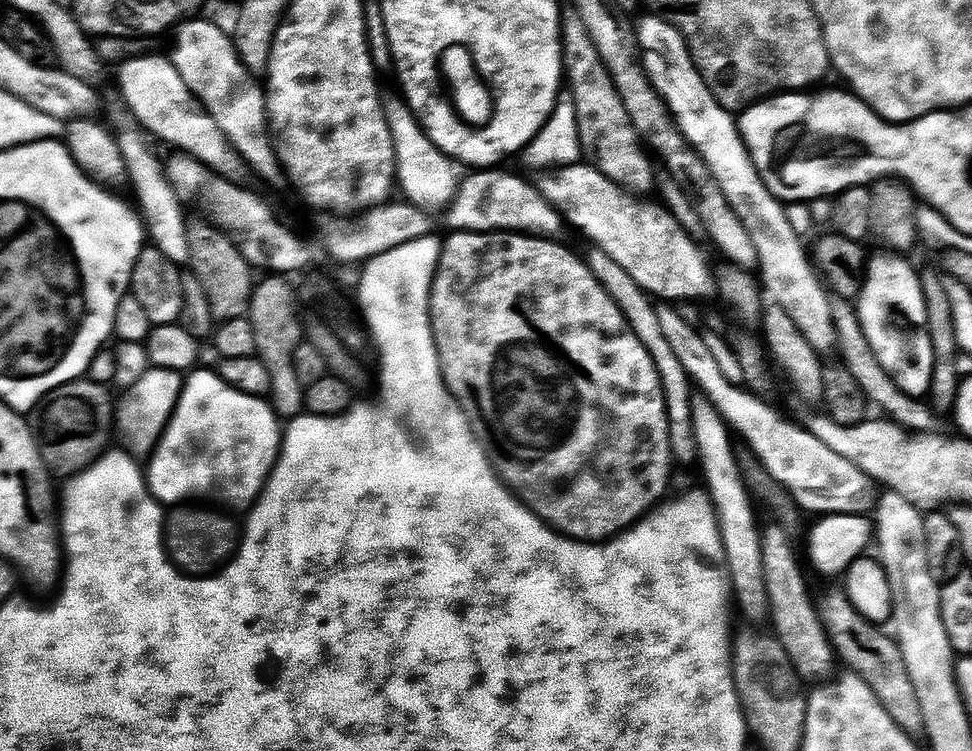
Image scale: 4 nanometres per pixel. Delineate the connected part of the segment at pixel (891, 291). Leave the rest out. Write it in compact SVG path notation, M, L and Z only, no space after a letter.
M888 254L892 256L876 256L867 261L866 264L866 275L864 277L864 286L860 290L858 297L858 313L860 317L860 324L862 330L865 332L866 341L869 342L870 346L873 348L874 354L877 356L878 362L882 366L882 370L886 372L893 380L894 383L905 392L906 395L915 398L924 398L929 395L931 390L931 376L932 371L934 370L935 358L934 358L934 346L931 345L930 330L928 329L927 324L927 308L926 308L926 298L923 296L923 286L921 284L921 277L918 275L918 272L911 268L907 264L907 259L901 258L896 254Z

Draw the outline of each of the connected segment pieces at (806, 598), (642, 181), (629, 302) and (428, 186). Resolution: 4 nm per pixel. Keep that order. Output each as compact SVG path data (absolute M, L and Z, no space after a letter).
M764 530L763 534L760 537L761 540L761 550L762 550L762 566L765 567L765 582L766 582L766 594L769 595L769 610L771 612L770 624L771 627L776 627L776 632L774 632L775 639L779 640L781 646L784 648L784 653L788 655L788 663L792 665L793 668L796 669L797 676L800 677L801 681L808 682L808 680L820 680L816 682L824 682L829 679L828 676L831 674L835 668L838 668L838 657L835 652L832 650L832 643L828 641L828 635L826 634L826 630L824 629L824 623L820 621L820 613L818 611L817 605L814 603L814 596L812 600L812 596L808 593L808 586L804 582L804 574L800 570L800 564L797 558L794 556L794 552L792 550L792 546L789 540L786 538L785 534L780 530Z
M571 6L563 7L560 11L560 39L564 42L566 84L572 87L570 99L577 110L577 134L587 163L606 174L606 178L626 192L641 194L650 191L656 176L648 161L649 153L636 135L630 114L626 114L626 106L602 58L598 58L598 50L594 42L590 42L590 34L586 34L582 18L578 18L576 9Z
M597 250L590 252L589 256L586 256L588 269L592 271L594 278L598 278L598 282L606 290L606 294L610 294L610 298L614 298L614 302L618 306L618 310L622 310L626 322L632 327L634 334L638 334L638 342L642 342L642 346L646 346L650 358L654 358L654 366L658 370L658 378L662 378L662 388L666 398L670 446L674 446L674 450L678 454L678 462L682 466L695 465L698 457L694 426L692 425L692 386L682 362L678 362L674 350L670 350L670 342L666 342L665 336L662 335L662 326L658 323L656 307L650 299L649 293L642 291L638 282L634 282L634 278L630 278L630 274L626 274L626 270L622 270L622 266L618 266L618 262L614 262L614 258L610 258L610 254Z
M399 97L385 101L384 117L390 127L391 138L394 140L396 182L405 196L405 201L424 215L434 218L461 191L468 174L467 167L459 160L445 155L420 127L415 115L408 105Z

